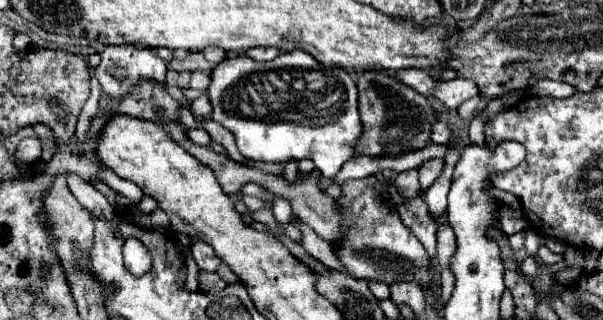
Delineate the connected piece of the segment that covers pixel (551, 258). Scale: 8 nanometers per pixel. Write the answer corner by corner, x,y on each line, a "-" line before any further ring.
540,246
538,249
538,256
541,261
547,265
552,265
557,262
560,262
564,259
563,254
555,254
548,249
548,247

